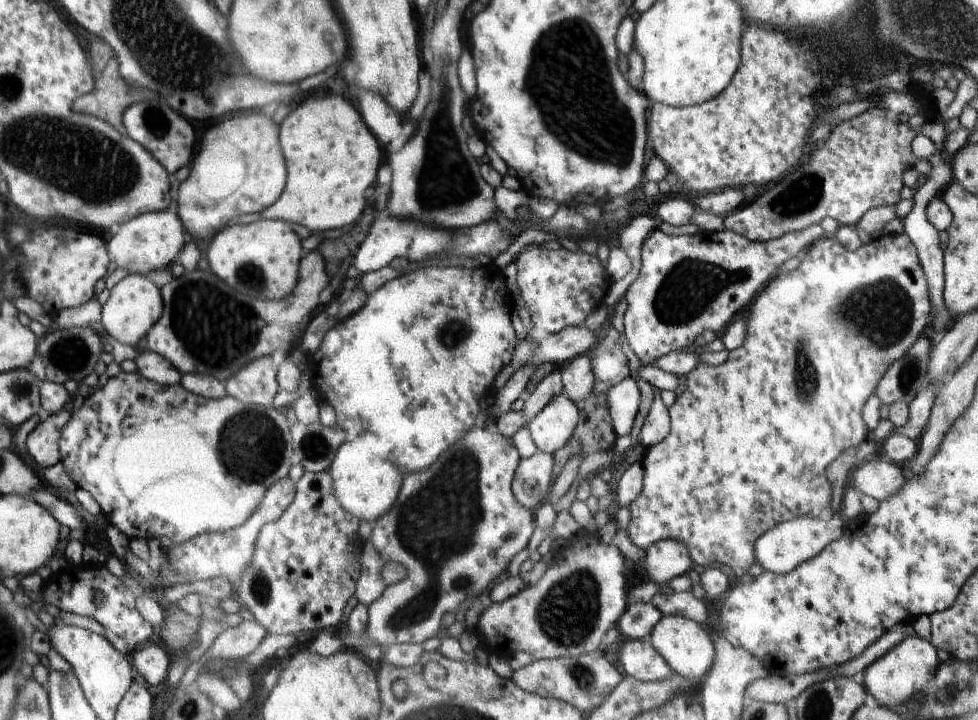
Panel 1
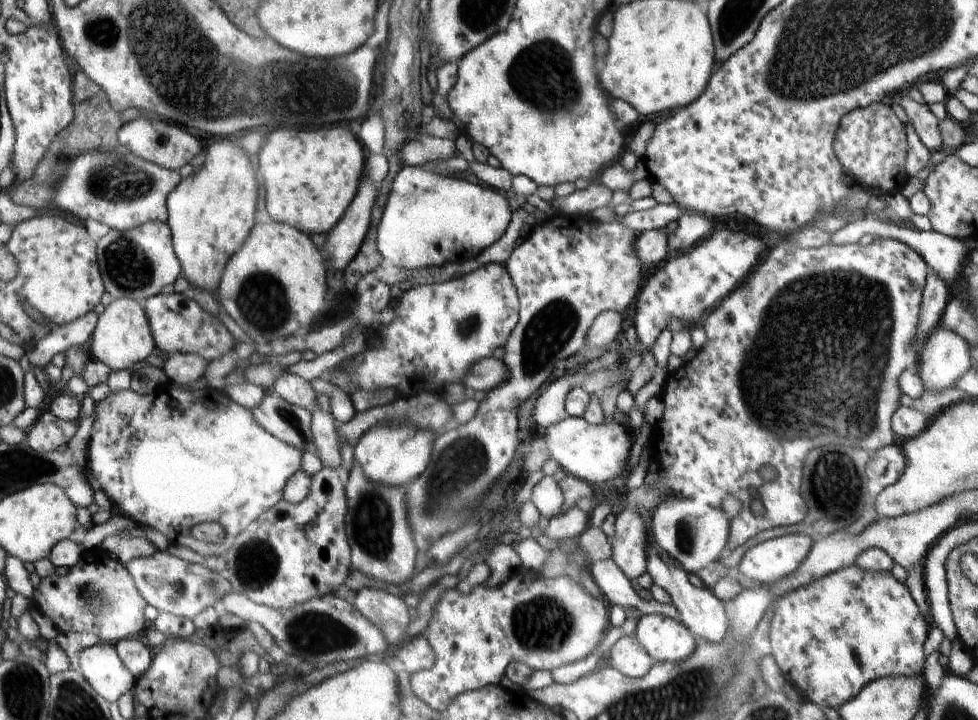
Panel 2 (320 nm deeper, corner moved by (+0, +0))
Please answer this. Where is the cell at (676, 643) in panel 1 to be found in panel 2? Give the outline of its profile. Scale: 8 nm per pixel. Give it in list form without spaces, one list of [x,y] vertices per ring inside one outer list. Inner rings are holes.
[[[657,614],[640,616],[636,620],[635,635],[654,661],[686,660],[696,650],[696,639],[680,622]]]

